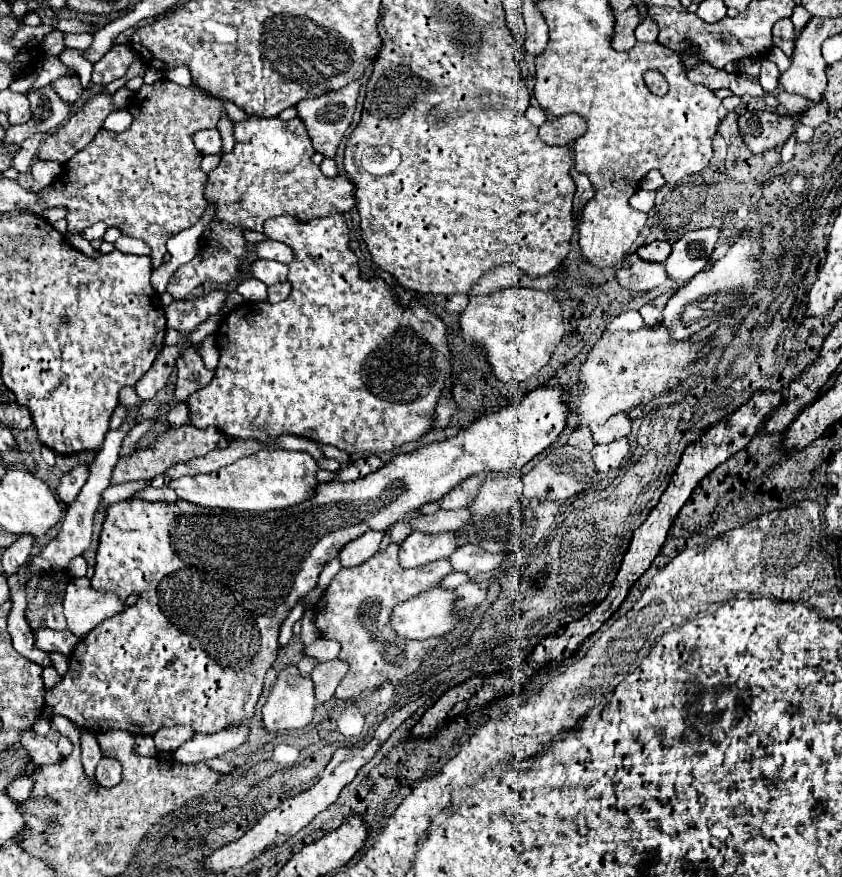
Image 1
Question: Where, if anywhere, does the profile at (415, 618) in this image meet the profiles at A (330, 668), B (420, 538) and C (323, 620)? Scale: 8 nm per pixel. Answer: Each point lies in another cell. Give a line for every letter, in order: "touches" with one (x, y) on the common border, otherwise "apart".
A: apart
B: apart
C: touches (402, 602)

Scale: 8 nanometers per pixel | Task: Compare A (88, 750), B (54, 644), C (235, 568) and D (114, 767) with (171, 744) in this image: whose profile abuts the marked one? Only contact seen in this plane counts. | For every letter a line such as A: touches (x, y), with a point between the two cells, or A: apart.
A: apart
B: apart
C: touches (174, 726)
D: apart

